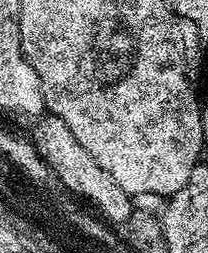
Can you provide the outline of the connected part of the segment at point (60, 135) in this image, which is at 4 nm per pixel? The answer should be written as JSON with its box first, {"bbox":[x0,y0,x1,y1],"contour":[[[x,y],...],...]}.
{"bbox":[28,112,134,224],"contour":[[[49,112],[43,113],[35,122],[38,123],[35,124],[34,131],[28,134],[29,141],[38,147],[39,154],[46,163],[55,169],[56,177],[74,190],[89,194],[90,198],[94,198],[95,203],[110,214],[111,220],[116,224],[126,222],[134,211],[131,195],[124,192],[124,188],[120,188],[120,184],[116,184],[116,180],[112,180],[112,176],[108,176],[108,172],[104,172],[104,168],[100,168],[100,164],[96,164],[92,156],[88,156],[84,144],[80,144],[80,140],[72,136],[72,128],[68,128],[68,124],[60,120],[60,116]]]}

